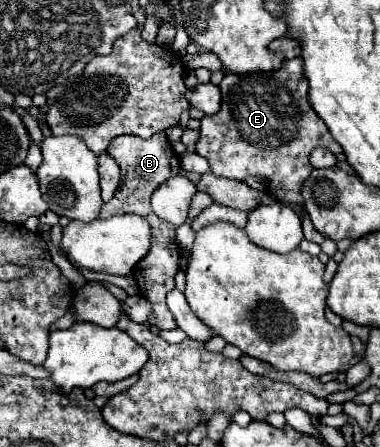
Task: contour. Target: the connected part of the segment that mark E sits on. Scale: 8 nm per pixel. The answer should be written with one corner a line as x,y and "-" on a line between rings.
297,56
293,60
287,60
279,70
267,72
267,74
245,74
237,76
227,72
225,78
219,84
221,88
221,110
215,116
203,116
201,128
199,128
199,140
197,140
197,154
209,160
211,172
215,176
225,176
233,180
245,180
251,174
263,176
269,186
267,192
281,204
287,206
301,206
303,208
303,196
301,186
311,174
309,154
313,148
333,148
335,154
341,152
341,146
331,138
329,128
325,122
315,114
315,110
309,104
307,98
307,78
303,74
303,58

